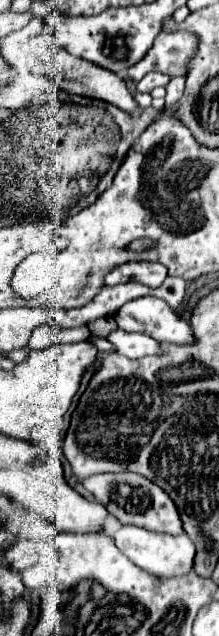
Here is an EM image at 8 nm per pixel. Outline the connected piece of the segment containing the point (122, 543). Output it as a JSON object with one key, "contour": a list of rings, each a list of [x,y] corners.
{"contour":[[[122,526],[114,534],[114,542],[122,554],[126,554],[138,568],[158,576],[158,578],[174,578],[174,576],[184,576],[194,570],[194,542],[186,536],[170,536],[170,534],[160,534],[160,532],[150,532],[138,526]]]}

